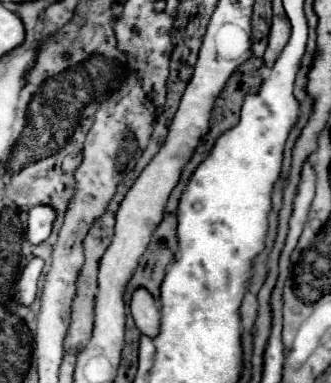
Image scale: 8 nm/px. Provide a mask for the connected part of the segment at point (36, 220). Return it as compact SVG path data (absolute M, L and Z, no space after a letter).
M37 205L29 211L27 215L27 229L25 229L25 239L31 245L39 245L43 243L49 233L51 233L51 225L55 219L55 211L49 205Z

